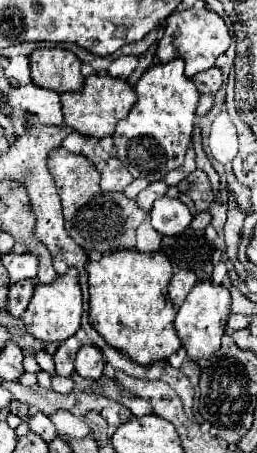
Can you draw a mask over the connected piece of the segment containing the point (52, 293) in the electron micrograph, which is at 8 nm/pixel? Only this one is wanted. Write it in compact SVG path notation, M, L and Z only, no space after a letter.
M68 268L66 274L56 276L56 280L50 284L36 284L34 296L22 320L26 330L38 340L64 342L66 338L70 338L80 328L80 320L82 320L82 292L78 284L78 272L74 272L74 268Z

